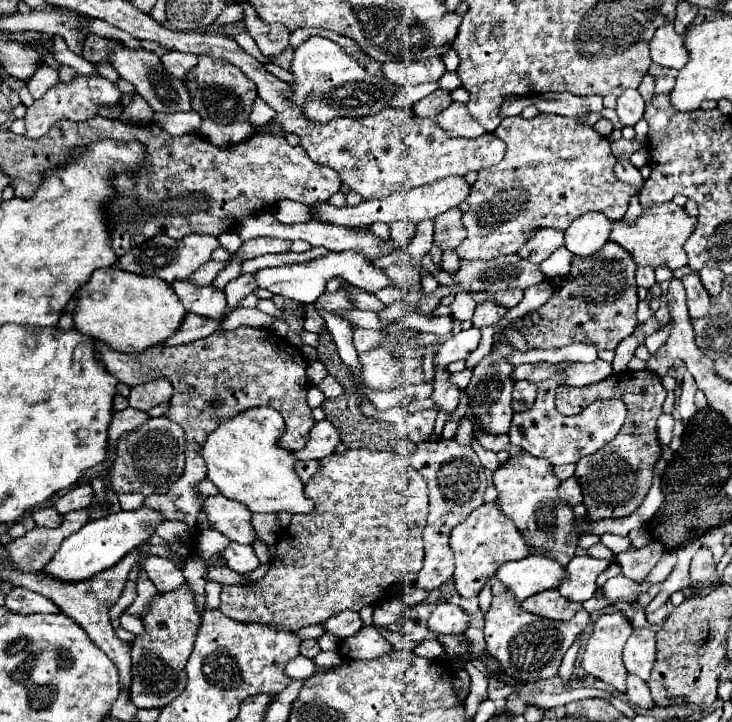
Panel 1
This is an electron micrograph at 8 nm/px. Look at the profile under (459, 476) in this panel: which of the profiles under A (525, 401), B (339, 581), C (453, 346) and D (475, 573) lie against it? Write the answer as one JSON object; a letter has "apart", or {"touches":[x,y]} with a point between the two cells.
{"A":"apart","B":{"touches":[426,521]},"C":"apart","D":{"touches":[450,535]}}

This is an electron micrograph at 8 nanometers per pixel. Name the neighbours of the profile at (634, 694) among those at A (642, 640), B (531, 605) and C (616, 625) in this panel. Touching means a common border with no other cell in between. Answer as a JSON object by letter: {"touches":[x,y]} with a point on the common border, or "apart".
{"A":{"touches":[637,677]},"B":"apart","C":{"touches":[625,684]}}

